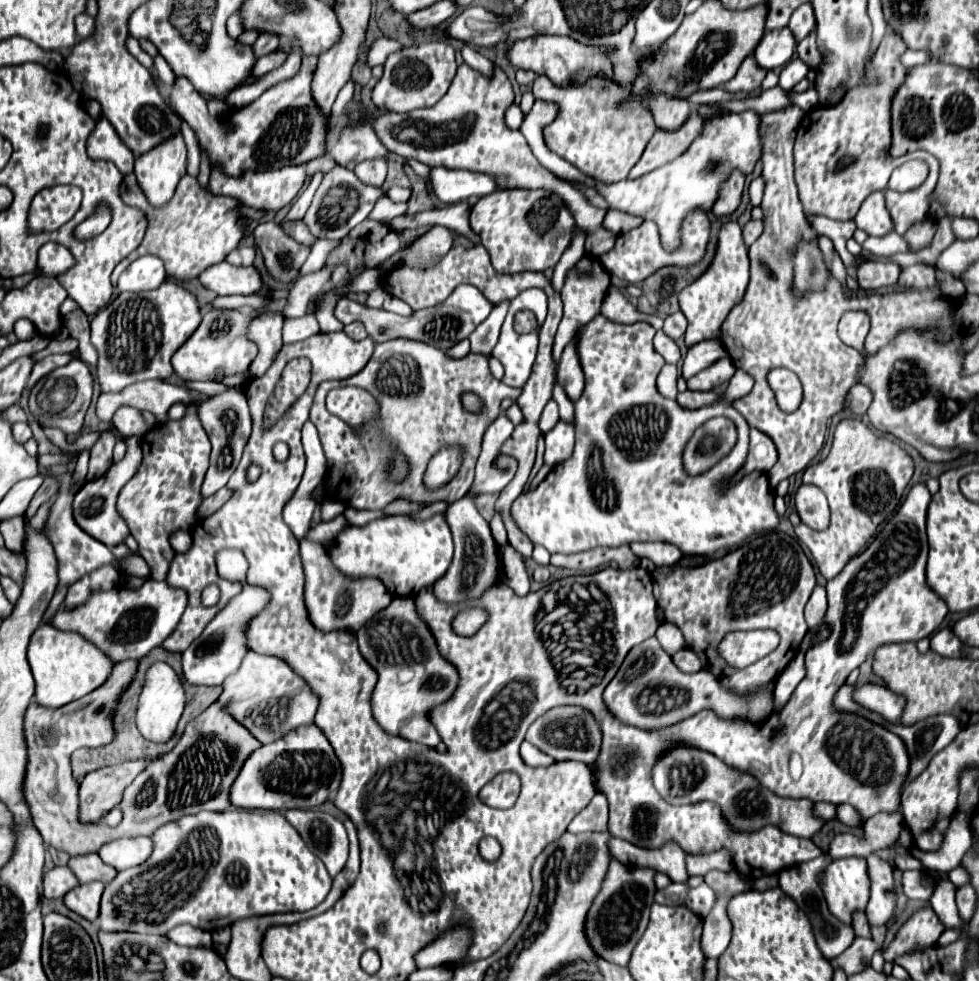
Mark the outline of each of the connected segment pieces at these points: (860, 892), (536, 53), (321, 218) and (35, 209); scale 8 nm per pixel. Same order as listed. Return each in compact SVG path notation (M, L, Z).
M842 858L816 876L828 910L842 922L852 926L852 916L864 912L870 898L870 880L864 858Z
M534 36L526 40L516 40L512 46L508 46L506 58L516 70L532 70L536 74L544 74L556 84L566 84L570 78L584 82L590 76L612 80L612 62L604 56L604 48L582 46L570 36Z
M334 166L330 172L324 174L324 178L322 178L322 182L320 182L316 194L314 194L314 200L312 200L308 212L306 212L306 216L302 220L316 238L340 240L354 226L358 226L362 220L368 218L368 214L372 212L372 208L374 208L374 204L376 204L376 200L380 196L384 196L382 188L366 186L364 182L360 182L356 178L356 174L352 170Z
M50 186L40 190L28 212L28 234L54 232L66 224L82 202L78 186Z

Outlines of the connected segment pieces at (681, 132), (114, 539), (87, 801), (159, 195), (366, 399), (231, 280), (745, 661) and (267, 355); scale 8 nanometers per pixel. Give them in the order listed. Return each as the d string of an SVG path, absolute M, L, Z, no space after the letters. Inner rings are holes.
M690 114L686 118L686 122L678 130L656 128L656 132L650 138L642 158L630 170L628 178L638 178L638 176L646 174L646 172L652 172L658 166L664 166L666 162L672 162L674 158L682 156L690 148L692 140L698 138L702 128L704 128L704 120L700 116L696 116L696 114Z
M130 438L126 456L120 462L114 462L100 478L94 478L94 480L86 482L74 498L74 520L76 520L76 524L84 532L88 532L90 536L104 542L110 548L122 544L130 536L130 528L126 526L126 520L116 510L116 500L118 500L118 494L120 494L122 486L136 474L140 464L142 464L142 450L140 450L140 444L138 444L138 438Z
M130 760L86 774L80 782L80 820L98 822L120 804L126 786L144 770L144 760Z
M174 136L150 152L136 158L134 174L138 186L154 206L164 206L186 174L186 144L182 136Z
M338 388L326 398L328 410L348 422L352 428L364 428L378 418L378 402L362 388Z
M226 260L202 272L200 282L220 296L258 294L262 290L260 272L254 266L232 266Z
M776 630L730 632L718 646L720 656L734 668L746 668L770 654L780 642Z
M264 312L250 324L250 340L254 340L260 348L260 358L256 358L250 366L252 376L262 376L278 356L282 348L282 322L284 318L274 312Z

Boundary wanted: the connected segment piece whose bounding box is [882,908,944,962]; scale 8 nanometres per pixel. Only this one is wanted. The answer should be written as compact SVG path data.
M924 908L916 912L896 934L892 944L882 950L886 962L894 962L902 954L910 954L910 950L926 950L926 946L934 944L942 934L944 926L936 918L932 908Z

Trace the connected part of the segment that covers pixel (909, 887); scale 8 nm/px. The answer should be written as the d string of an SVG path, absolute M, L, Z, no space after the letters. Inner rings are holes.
M910 870L910 872L904 872L904 878L902 878L902 884L904 884L904 894L912 900L920 900L920 902L926 902L930 900L930 894L934 892L934 888L926 888L922 886L922 870Z

